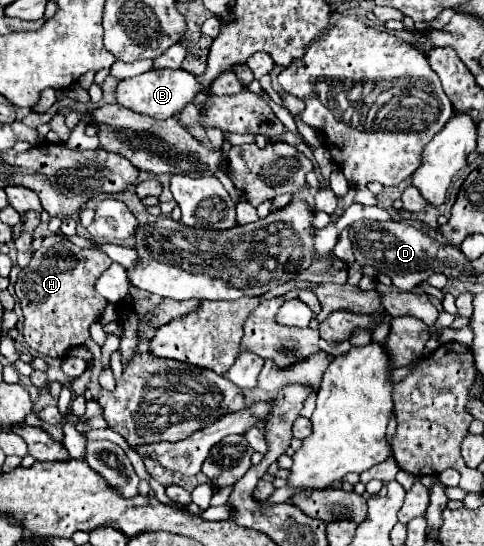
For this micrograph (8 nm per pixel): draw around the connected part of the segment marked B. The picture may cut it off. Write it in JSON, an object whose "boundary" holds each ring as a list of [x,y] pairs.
{"boundary":[[[164,68],[164,70],[150,70],[140,76],[120,80],[120,84],[116,86],[116,100],[120,106],[130,108],[138,114],[166,120],[170,116],[176,116],[200,90],[202,90],[200,82],[190,72],[186,72],[182,68],[180,70]]]}

